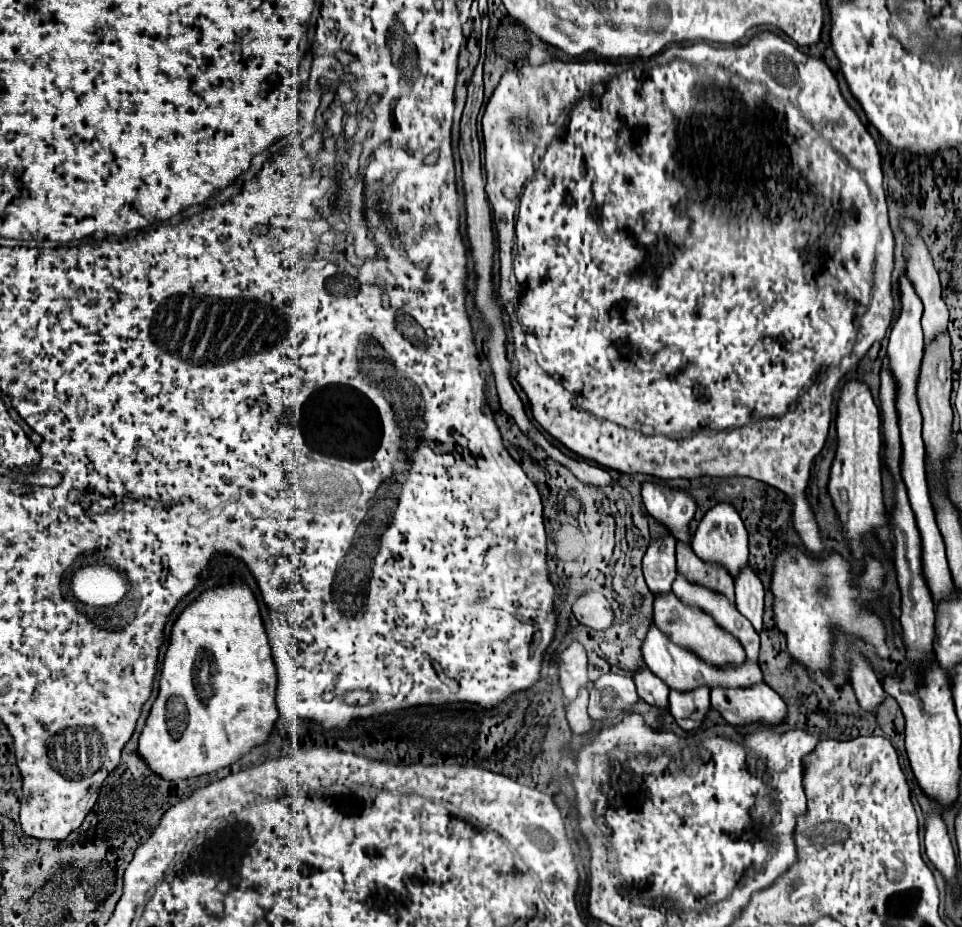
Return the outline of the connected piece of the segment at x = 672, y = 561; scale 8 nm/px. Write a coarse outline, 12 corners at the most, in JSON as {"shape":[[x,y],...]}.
{"shape":[[676,540],[648,546],[642,562],[654,596],[672,592]]}

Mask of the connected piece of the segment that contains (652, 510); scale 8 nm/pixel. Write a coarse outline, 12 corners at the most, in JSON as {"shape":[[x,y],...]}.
{"shape":[[646,482],[648,514],[690,544],[696,502],[686,492]]}

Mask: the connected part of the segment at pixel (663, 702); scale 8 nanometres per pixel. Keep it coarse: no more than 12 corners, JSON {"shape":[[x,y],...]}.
{"shape":[[648,668],[636,672],[638,696],[668,710],[670,688]]}

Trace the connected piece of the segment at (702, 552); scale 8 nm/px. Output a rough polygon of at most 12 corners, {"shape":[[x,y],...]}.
{"shape":[[730,504],[702,518],[692,550],[736,578],[748,564],[748,532]]}

